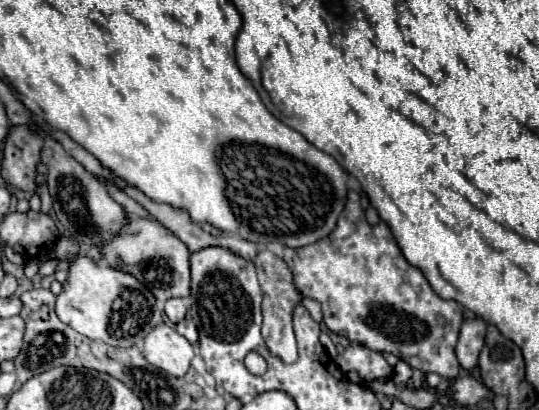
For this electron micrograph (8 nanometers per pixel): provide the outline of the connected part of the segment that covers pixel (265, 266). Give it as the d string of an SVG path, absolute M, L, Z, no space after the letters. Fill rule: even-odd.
M260 251L256 261L256 273L258 273L258 281L260 287L264 291L264 303L262 303L262 315L264 315L264 323L262 323L262 335L266 339L266 345L270 349L272 355L282 357L286 363L294 363L296 361L296 339L294 339L294 331L292 331L292 315L294 315L294 307L302 303L302 293L298 293L298 289L294 287L292 281L292 273L288 269L288 265L272 251Z

